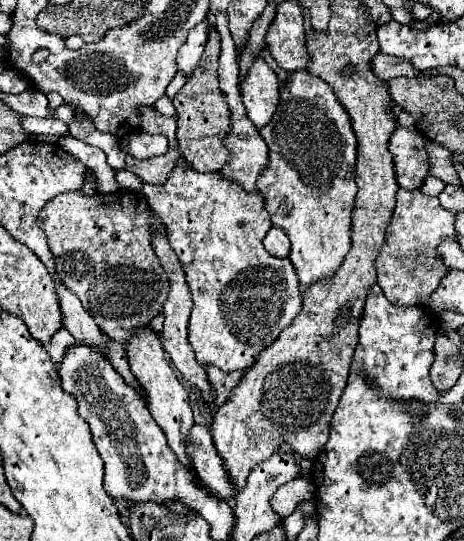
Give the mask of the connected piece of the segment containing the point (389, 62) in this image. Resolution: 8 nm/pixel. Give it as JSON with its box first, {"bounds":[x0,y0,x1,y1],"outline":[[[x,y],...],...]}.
{"bounds":[370,54,418,80],"outline":[[[376,54],[374,60],[370,60],[370,70],[378,80],[390,80],[394,76],[416,76],[418,70],[412,68],[404,58],[388,56],[388,54]]]}

